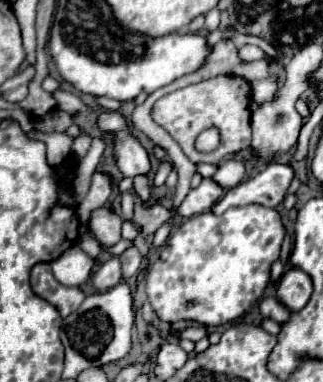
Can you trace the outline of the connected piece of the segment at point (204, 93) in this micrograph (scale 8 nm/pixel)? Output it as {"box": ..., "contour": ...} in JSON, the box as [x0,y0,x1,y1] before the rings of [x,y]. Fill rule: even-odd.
{"box":[151,74,251,166],"contour":[[[221,74],[221,76],[191,84],[187,88],[175,90],[175,92],[159,98],[151,110],[151,118],[171,134],[171,138],[183,148],[185,156],[191,162],[195,162],[195,164],[207,162],[207,164],[217,166],[225,156],[237,154],[237,152],[249,148],[249,144],[251,144],[249,102],[251,102],[249,82],[241,76]],[[211,126],[221,130],[221,146],[209,154],[201,154],[193,148],[193,142],[199,136],[199,132],[203,132],[205,128],[211,128]]]}

